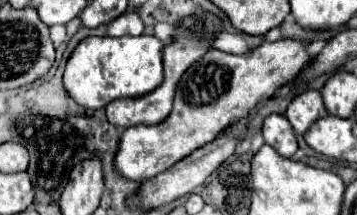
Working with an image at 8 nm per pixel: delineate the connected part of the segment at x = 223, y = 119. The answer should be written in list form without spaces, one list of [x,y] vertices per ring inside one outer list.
[[[280,39],[276,43],[264,41],[256,49],[250,49],[242,55],[210,49],[182,75],[172,113],[166,117],[166,121],[160,125],[138,125],[122,133],[120,151],[116,155],[118,169],[122,175],[138,183],[156,177],[198,147],[212,143],[226,131],[226,127],[246,119],[262,101],[272,99],[280,87],[296,79],[296,75],[310,61],[312,55],[308,55],[306,43],[296,39]]]

